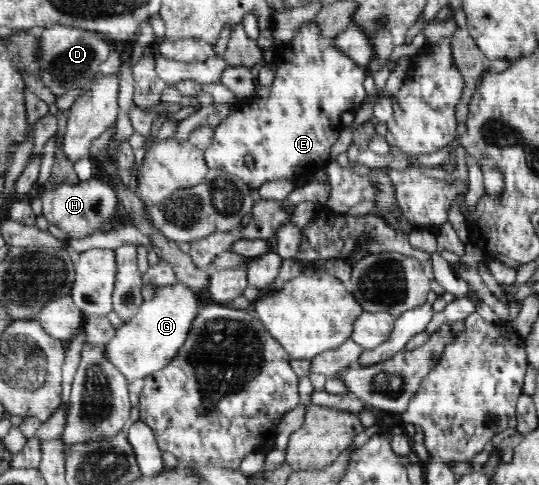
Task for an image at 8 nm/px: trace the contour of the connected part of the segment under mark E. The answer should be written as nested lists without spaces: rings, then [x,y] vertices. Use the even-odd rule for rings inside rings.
[[[316,20],[304,23],[296,30],[291,41],[282,47],[276,46],[274,53],[276,55],[272,63],[276,64],[276,77],[269,87],[268,98],[245,100],[238,113],[228,115],[225,121],[214,128],[213,141],[203,153],[210,169],[235,175],[252,190],[259,190],[264,183],[276,179],[306,179],[310,173],[318,170],[321,163],[330,160],[330,147],[338,141],[344,127],[341,115],[356,111],[367,97],[364,89],[364,81],[368,75],[366,69],[345,55],[334,44],[334,38],[320,34]],[[244,155],[252,155],[252,169],[246,165]]]

